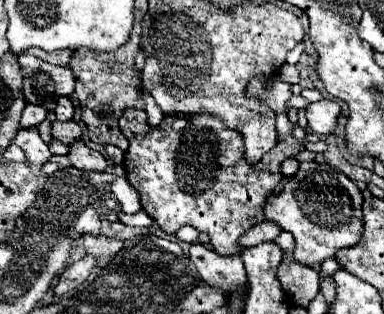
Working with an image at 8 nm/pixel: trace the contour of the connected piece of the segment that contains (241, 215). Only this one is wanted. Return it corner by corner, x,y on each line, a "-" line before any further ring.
125,109
119,119
119,127
123,135
129,139
129,149
125,151
125,169
127,179
135,187
141,197
141,207
145,213
159,223
165,233
175,233
183,225
191,225
197,231
209,235
213,249
219,255
241,255
239,239
245,235
255,223
265,219
263,203
267,195
275,191
275,187
283,181
281,163
287,157
295,157
303,151
303,141
293,135
279,139
277,145
261,159
251,165
245,161
245,141
237,129
229,129
219,117
197,113
197,115
165,115
157,127
147,123
147,115
143,109

